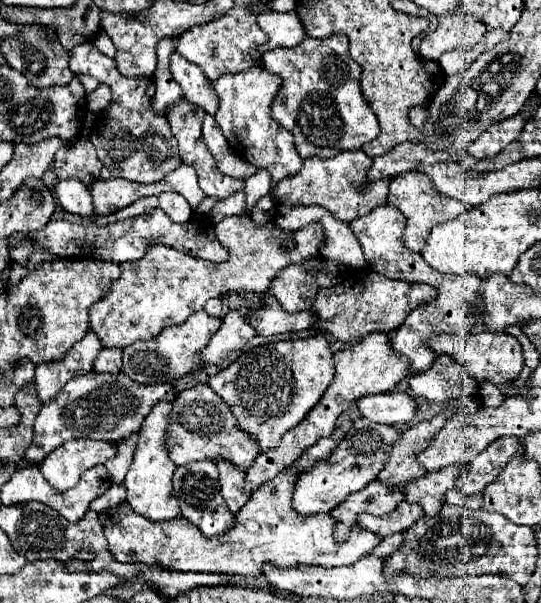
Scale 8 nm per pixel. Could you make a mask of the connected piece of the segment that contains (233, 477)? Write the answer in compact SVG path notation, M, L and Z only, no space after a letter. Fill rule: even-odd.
M215 461L219 473L221 473L221 495L225 497L229 509L237 513L249 499L247 493L243 493L243 479L245 471L233 467L227 461Z

